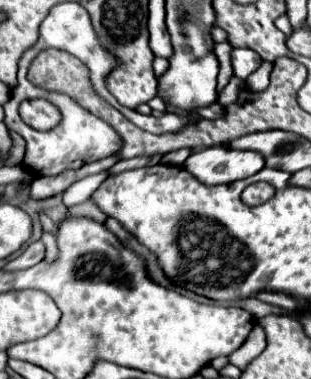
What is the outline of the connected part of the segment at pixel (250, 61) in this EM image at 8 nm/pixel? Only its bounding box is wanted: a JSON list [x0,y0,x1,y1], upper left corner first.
[233,48,261,80]

